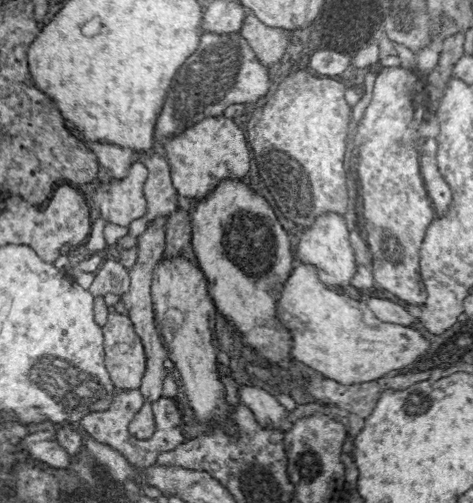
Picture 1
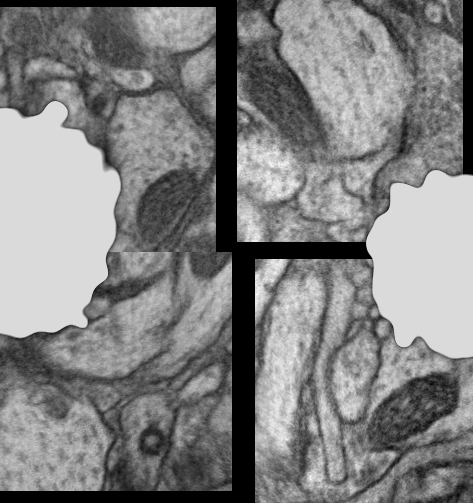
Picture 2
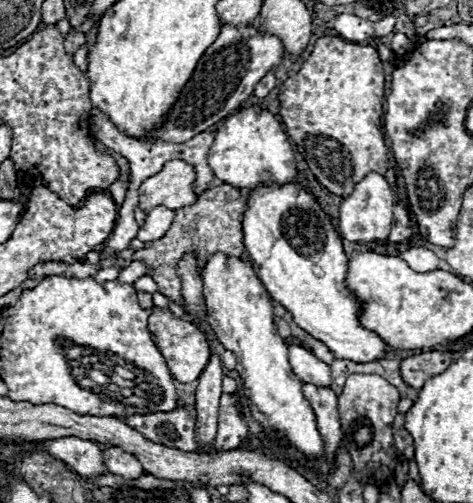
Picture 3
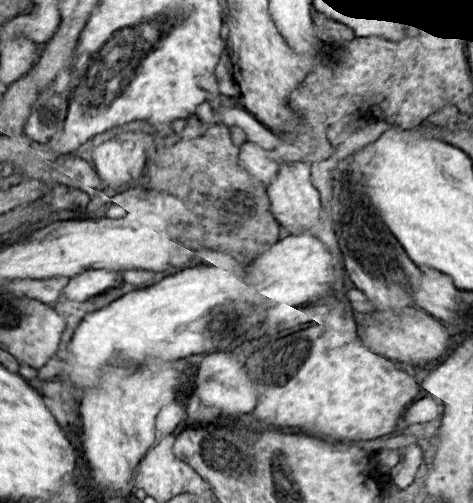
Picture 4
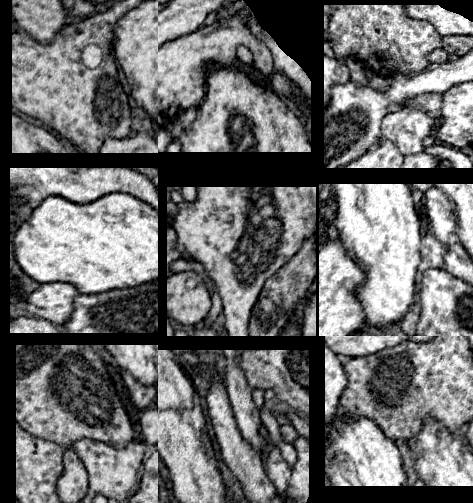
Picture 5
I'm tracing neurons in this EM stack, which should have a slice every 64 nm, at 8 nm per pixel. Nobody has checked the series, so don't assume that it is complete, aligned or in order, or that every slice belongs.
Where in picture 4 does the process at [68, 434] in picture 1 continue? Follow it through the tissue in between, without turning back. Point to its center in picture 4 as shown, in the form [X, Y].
[17, 56]

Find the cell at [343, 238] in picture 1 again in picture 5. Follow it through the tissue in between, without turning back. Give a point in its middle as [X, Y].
[146, 351]

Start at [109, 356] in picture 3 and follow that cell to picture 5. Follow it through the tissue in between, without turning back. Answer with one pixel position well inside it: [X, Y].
[264, 198]

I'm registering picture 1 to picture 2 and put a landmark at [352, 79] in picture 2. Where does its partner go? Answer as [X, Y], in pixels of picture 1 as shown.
[110, 63]

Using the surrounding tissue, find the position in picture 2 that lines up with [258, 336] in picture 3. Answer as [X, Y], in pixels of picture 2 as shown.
[276, 367]

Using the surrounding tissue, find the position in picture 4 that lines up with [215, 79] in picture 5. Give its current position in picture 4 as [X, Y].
[226, 6]

